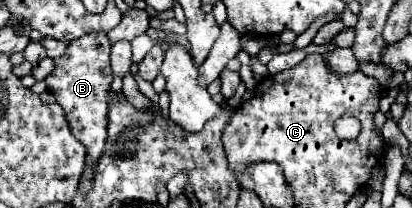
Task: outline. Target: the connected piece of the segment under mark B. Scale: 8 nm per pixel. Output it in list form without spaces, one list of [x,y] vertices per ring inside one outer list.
[[[89,32],[79,36],[67,46],[65,54],[55,60],[55,70],[45,78],[49,92],[65,112],[73,136],[77,136],[77,140],[85,146],[85,170],[79,180],[79,188],[89,188],[89,172],[93,172],[93,164],[97,164],[97,156],[101,156],[105,146],[109,92],[113,82],[109,50],[111,42],[107,32]]]

